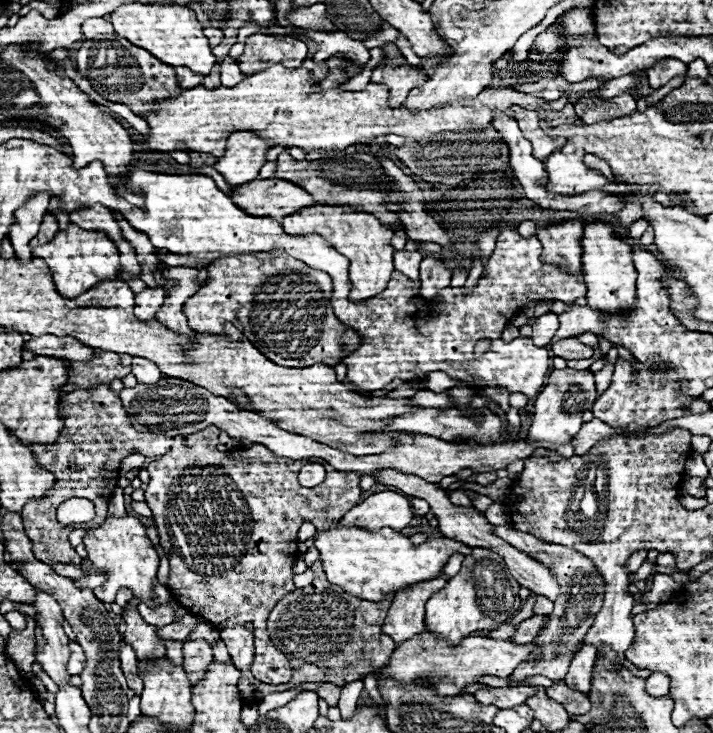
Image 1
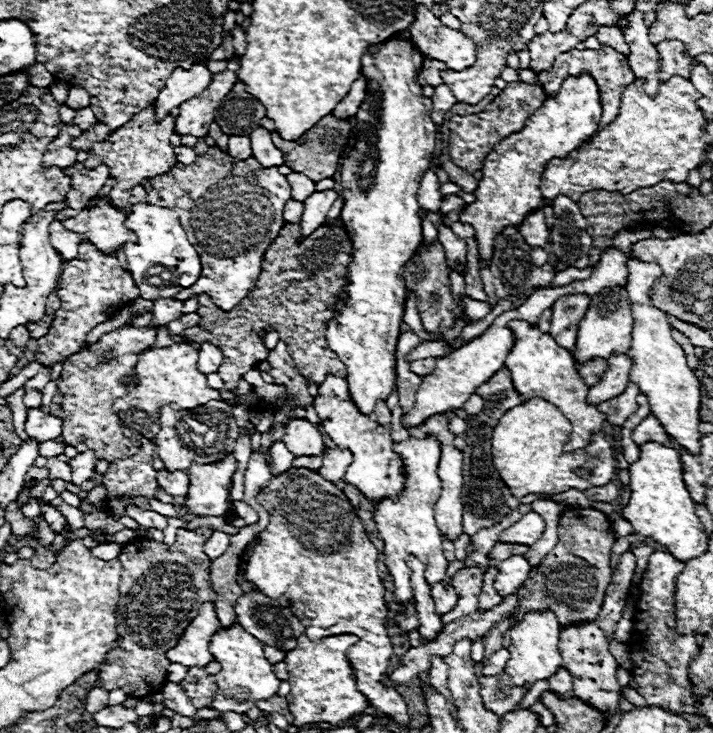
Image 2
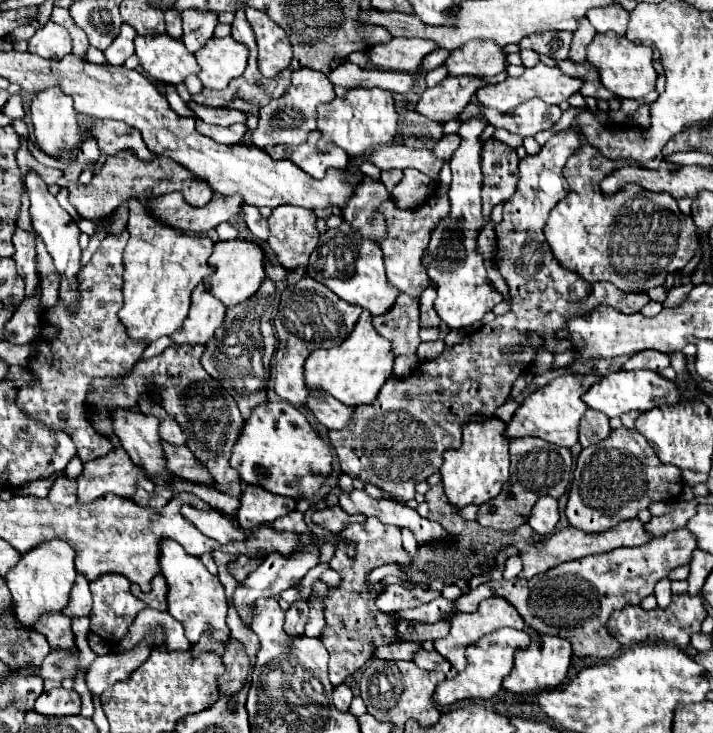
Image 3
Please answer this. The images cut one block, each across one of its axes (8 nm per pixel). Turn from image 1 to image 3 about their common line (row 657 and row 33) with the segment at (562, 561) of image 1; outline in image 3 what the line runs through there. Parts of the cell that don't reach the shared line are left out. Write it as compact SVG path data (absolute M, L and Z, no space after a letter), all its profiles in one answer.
M546 32L546 34L526 36L520 42L520 48L530 48L554 60L566 60L570 44L572 44L572 32Z

